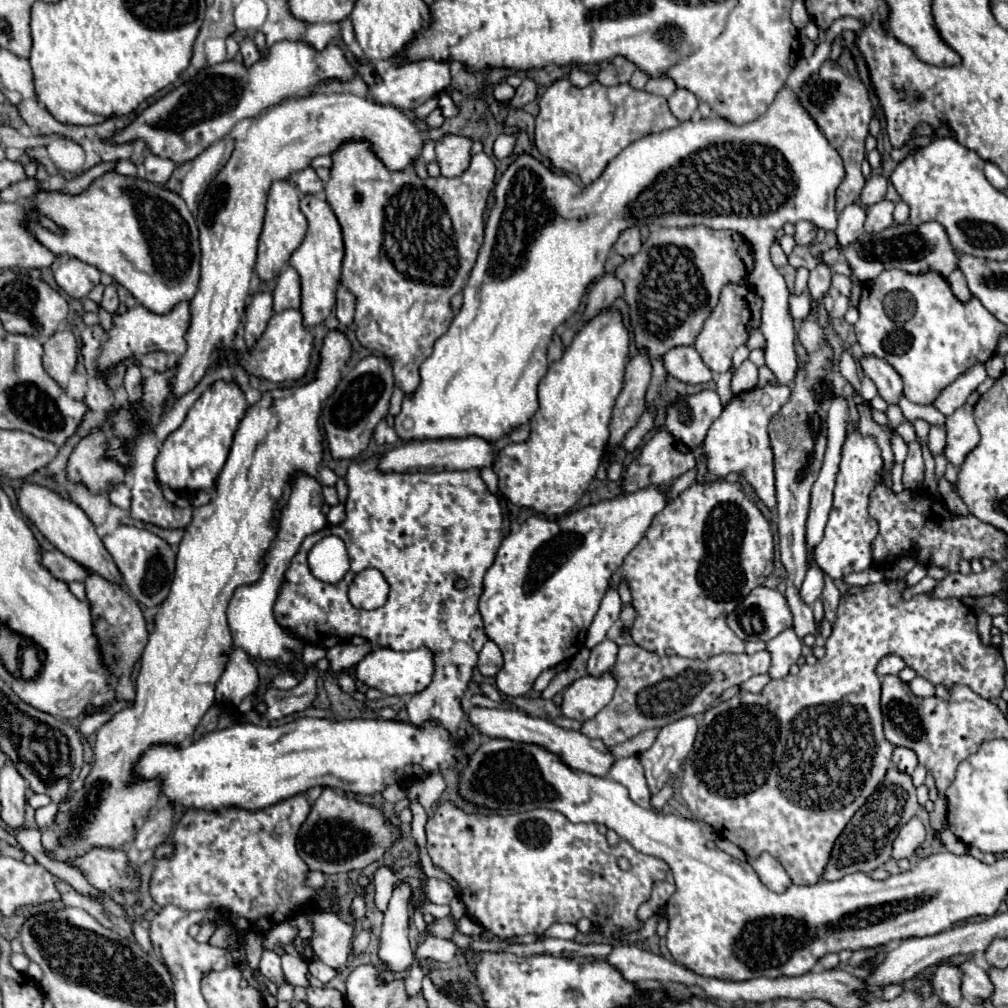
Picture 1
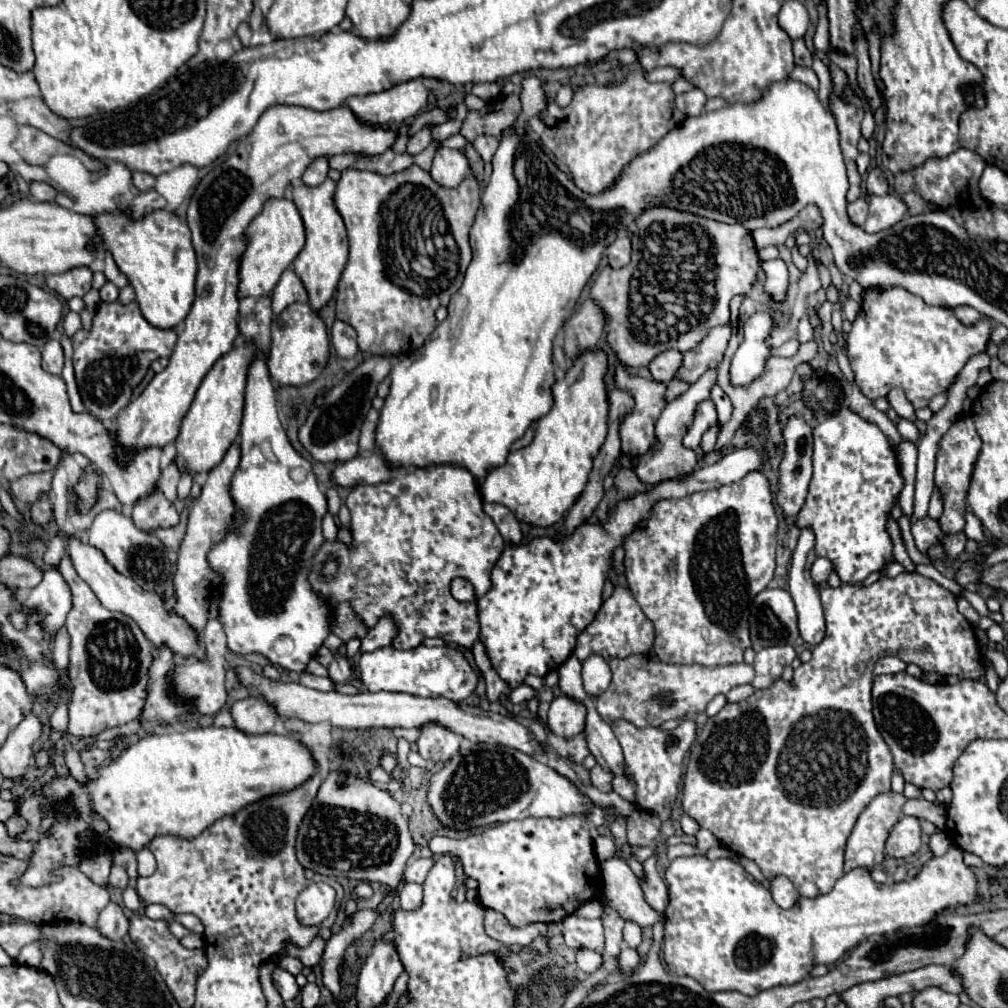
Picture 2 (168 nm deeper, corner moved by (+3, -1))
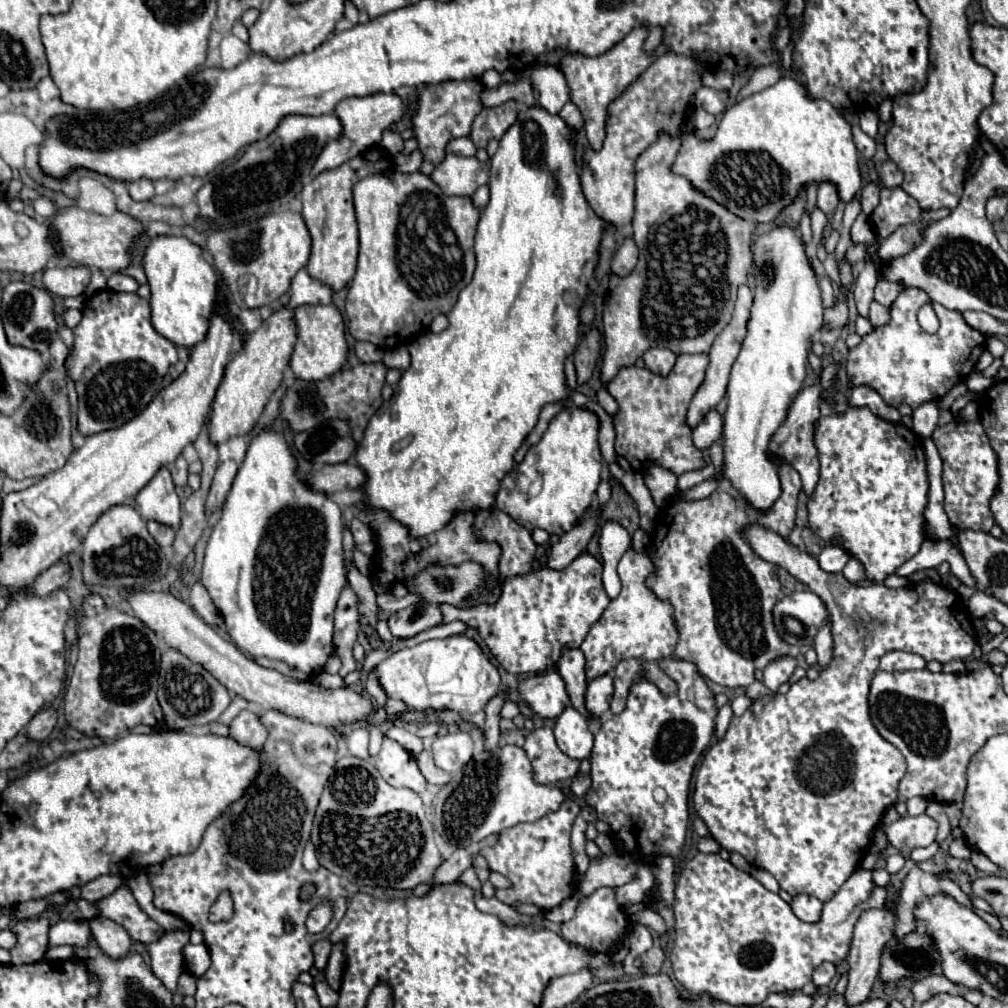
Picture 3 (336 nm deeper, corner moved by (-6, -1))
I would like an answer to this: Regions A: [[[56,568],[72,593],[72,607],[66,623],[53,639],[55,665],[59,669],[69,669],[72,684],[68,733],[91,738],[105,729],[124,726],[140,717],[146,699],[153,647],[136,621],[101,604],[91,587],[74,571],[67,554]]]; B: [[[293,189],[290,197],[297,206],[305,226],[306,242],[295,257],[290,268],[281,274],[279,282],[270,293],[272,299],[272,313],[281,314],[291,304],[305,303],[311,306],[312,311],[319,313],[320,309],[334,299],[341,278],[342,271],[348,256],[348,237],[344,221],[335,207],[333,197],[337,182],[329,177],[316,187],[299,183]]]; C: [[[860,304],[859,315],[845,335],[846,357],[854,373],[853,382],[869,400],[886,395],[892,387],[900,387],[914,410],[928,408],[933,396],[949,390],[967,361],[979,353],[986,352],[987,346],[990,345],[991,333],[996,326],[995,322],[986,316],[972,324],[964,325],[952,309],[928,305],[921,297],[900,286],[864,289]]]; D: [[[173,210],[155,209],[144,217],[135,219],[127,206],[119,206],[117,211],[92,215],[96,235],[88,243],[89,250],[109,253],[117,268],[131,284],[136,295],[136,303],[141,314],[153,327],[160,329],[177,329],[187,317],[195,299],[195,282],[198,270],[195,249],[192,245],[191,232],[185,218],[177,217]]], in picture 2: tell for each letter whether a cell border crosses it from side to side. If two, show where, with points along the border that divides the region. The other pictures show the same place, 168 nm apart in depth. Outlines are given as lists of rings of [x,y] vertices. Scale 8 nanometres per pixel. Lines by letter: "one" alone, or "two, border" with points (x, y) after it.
A: two, border (64, 625), (69, 636), (68, 667)
B: two, border (291, 266), (304, 286), (308, 303)
C: one
D: one

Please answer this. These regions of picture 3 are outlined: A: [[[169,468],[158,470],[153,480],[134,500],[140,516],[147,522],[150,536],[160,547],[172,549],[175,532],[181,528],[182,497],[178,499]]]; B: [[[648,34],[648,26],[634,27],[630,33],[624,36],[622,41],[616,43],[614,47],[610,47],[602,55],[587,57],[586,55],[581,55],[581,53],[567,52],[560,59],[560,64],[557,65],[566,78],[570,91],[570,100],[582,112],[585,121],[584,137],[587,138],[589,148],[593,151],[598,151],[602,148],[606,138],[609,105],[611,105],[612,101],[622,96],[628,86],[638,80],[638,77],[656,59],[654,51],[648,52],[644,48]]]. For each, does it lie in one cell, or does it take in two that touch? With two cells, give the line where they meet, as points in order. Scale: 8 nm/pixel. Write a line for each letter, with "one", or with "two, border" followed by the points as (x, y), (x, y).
A: two, border (147, 522), (155, 520), (170, 527), (174, 532)
B: one

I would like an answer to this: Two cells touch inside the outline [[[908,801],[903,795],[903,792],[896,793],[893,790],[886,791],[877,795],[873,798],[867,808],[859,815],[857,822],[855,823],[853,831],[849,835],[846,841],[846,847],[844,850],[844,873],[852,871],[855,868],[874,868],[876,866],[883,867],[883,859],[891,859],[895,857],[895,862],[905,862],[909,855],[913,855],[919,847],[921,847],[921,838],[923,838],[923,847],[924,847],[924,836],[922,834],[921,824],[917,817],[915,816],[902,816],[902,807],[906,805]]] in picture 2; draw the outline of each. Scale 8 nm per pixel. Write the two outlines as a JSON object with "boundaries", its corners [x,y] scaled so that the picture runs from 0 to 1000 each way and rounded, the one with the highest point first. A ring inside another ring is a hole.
{"boundaries":[[[[886,784],[879,785],[866,792],[860,802],[852,809],[846,824],[839,834],[837,843],[837,866],[848,861],[876,860],[876,852],[880,854],[878,836],[882,826],[895,811],[895,801],[901,795],[896,786],[889,787]]],[[[895,810],[890,814],[882,826],[882,831],[878,836],[878,844],[880,852],[888,850],[888,855],[898,855],[902,848],[906,848],[912,840],[914,840],[914,831],[916,831],[917,840],[917,829],[915,827],[914,817],[908,810]]]]}

